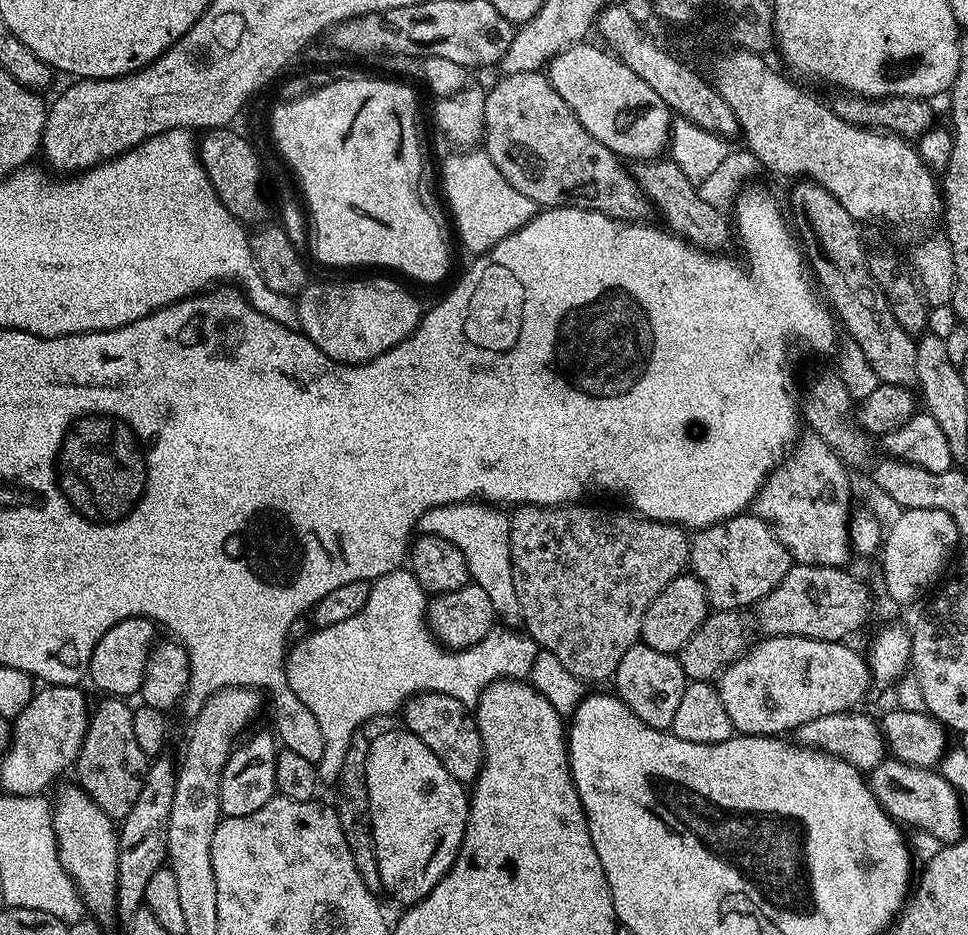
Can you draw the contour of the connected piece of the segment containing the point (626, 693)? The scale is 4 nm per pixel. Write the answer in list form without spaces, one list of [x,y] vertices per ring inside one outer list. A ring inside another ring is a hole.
[[[637,642],[622,654],[622,662],[618,662],[614,677],[615,695],[620,697],[646,726],[651,728],[671,729],[674,722],[674,714],[682,702],[682,694],[686,677],[684,667],[681,666],[679,659],[671,652],[654,650],[642,642]]]

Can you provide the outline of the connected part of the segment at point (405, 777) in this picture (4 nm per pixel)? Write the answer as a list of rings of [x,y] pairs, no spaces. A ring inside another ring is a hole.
[[[407,730],[380,732],[376,737],[371,737],[369,758],[366,762],[366,782],[368,783],[368,801],[370,802],[370,818],[372,819],[372,837],[374,838],[376,857],[378,858],[381,887],[385,893],[388,891],[394,899],[401,900],[401,905],[411,906],[417,904],[419,900],[426,898],[426,894],[430,894],[430,890],[434,890],[434,886],[451,870],[452,864],[456,861],[460,843],[464,840],[464,832],[468,829],[469,793],[466,791],[465,785],[456,780],[454,774],[450,774],[450,770],[446,770],[446,766],[442,766],[438,754],[434,754],[434,750],[430,750],[430,746],[426,746],[426,742],[422,742],[422,738],[418,738],[414,733]]]

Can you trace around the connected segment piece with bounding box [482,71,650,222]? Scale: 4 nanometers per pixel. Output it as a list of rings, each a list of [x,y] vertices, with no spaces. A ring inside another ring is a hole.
[[[543,71],[510,74],[500,78],[496,85],[487,89],[488,97],[485,106],[485,130],[482,141],[483,151],[488,153],[490,162],[498,166],[502,178],[514,186],[514,190],[522,190],[526,198],[530,198],[541,209],[550,208],[589,208],[592,212],[601,212],[615,220],[640,222],[650,212],[648,197],[632,177],[629,165],[617,156],[562,102],[562,94],[554,90],[547,75]]]

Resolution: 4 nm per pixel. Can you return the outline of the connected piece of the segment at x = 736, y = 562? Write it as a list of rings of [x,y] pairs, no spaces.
[[[741,514],[732,517],[730,520],[724,520],[721,524],[712,524],[709,528],[699,529],[691,537],[690,540],[690,572],[700,579],[706,594],[708,595],[708,603],[713,609],[722,612],[734,612],[737,610],[751,609],[759,600],[766,598],[766,594],[770,594],[770,590],[774,590],[786,578],[786,574],[792,569],[794,561],[790,553],[786,550],[786,546],[782,546],[782,542],[776,537],[776,531],[769,526],[765,520],[755,514]]]

